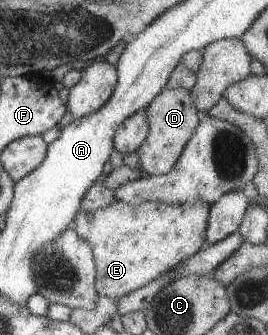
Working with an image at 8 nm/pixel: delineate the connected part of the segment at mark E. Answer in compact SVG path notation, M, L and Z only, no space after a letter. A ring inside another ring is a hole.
M202 199L193 203L146 201L137 205L116 200L103 209L77 212L72 226L93 248L95 285L99 294L109 296L117 302L122 295L143 287L168 272L175 264L198 252L205 245L210 207Z

